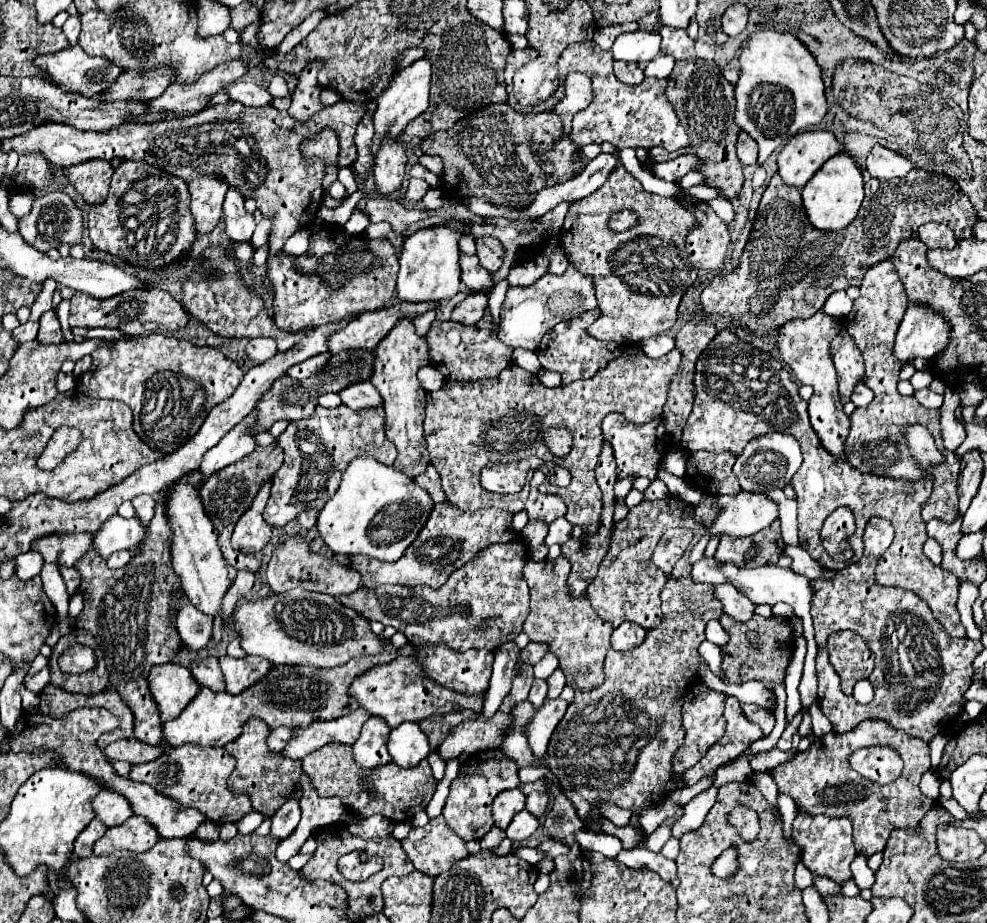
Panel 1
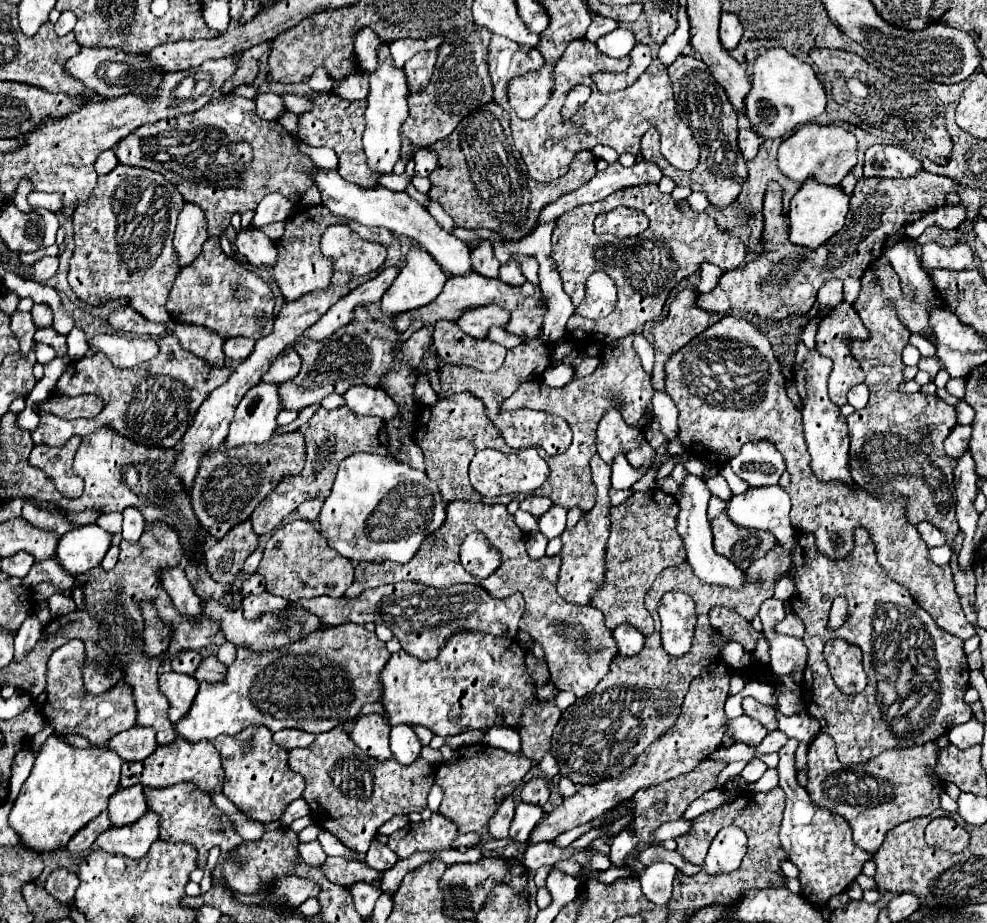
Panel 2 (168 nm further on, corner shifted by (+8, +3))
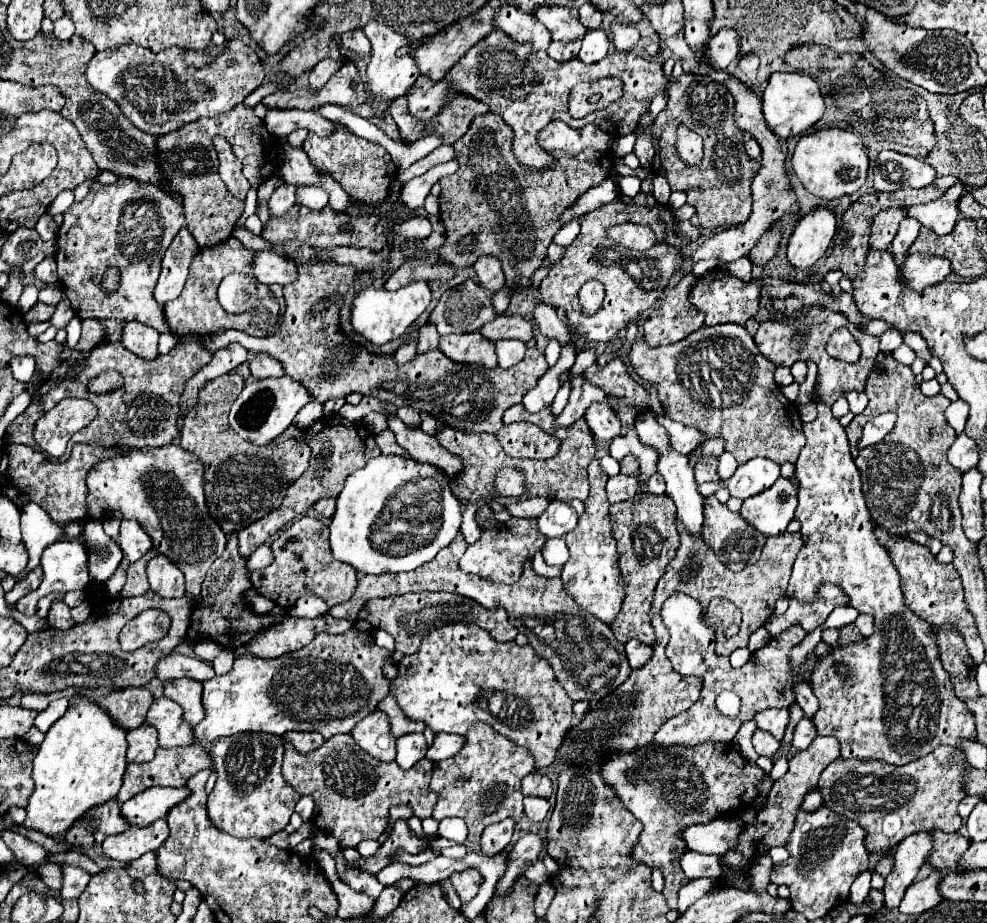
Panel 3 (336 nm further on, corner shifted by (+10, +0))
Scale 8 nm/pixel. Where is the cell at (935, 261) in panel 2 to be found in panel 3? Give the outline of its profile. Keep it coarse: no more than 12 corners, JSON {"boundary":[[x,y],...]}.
{"boundary":[[912,253],[900,265],[910,287],[944,281],[952,273],[948,259]]}

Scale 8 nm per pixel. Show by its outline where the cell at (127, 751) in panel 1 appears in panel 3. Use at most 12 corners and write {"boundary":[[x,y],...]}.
{"boundary":[[148,723],[126,733],[126,761],[152,761],[158,747]]}

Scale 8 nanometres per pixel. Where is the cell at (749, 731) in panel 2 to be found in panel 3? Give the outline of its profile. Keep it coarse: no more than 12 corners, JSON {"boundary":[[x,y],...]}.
{"boundary":[[754,731],[754,743],[758,755],[766,757],[776,753],[780,741],[772,735]]}

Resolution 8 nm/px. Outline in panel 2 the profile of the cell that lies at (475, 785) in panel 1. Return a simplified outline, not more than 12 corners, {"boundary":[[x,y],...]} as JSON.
{"boundary":[[502,748],[454,750],[436,770],[440,812],[484,836],[532,762]]}

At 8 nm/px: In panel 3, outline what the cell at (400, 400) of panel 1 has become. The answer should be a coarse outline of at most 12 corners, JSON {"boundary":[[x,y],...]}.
{"boundary":[[432,325],[418,331],[418,353],[438,347],[438,331]]}

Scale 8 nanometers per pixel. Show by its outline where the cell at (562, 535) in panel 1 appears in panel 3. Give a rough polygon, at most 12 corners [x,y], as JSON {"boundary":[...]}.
{"boundary":[[550,501],[538,517],[544,537],[564,537],[578,523],[570,503]]}

